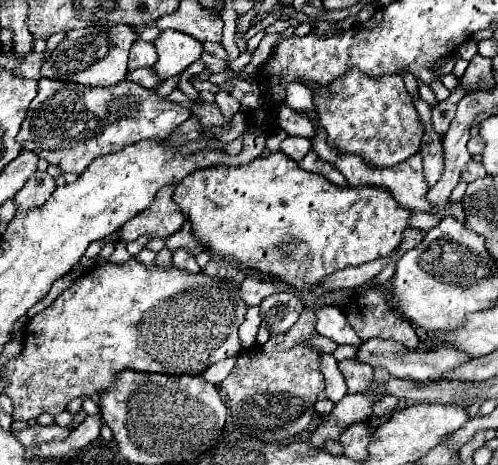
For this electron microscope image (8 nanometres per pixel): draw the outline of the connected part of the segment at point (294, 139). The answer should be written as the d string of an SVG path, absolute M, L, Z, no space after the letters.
M288 136L282 144L280 144L280 152L284 152L286 156L290 156L292 160L300 162L312 148L312 142L308 138L302 136Z

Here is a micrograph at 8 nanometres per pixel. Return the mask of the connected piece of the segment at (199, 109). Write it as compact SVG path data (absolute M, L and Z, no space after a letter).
M194 102L192 116L198 116L204 128L212 128L212 126L224 126L224 124L228 124L226 118L222 116L222 112L218 110L216 104L198 104L198 102Z

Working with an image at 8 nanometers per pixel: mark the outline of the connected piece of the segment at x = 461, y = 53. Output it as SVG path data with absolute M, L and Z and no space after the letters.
M468 39L456 49L455 53L457 58L469 62L478 53L477 42L473 39Z

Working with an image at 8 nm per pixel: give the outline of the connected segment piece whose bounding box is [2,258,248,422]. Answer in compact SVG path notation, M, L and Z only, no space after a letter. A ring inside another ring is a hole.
M136 258L124 264L102 264L74 280L52 306L36 314L26 326L22 354L12 358L2 370L2 378L8 378L4 392L14 400L14 420L28 422L44 412L56 416L66 410L70 400L90 398L110 388L116 374L126 368L198 376L218 360L236 356L242 350L238 326L244 322L246 310L248 306L240 296L240 284L232 280L210 278L202 272L188 274L174 264L170 268L158 264L148 268ZM178 334L194 334L198 338L186 340L178 338Z

